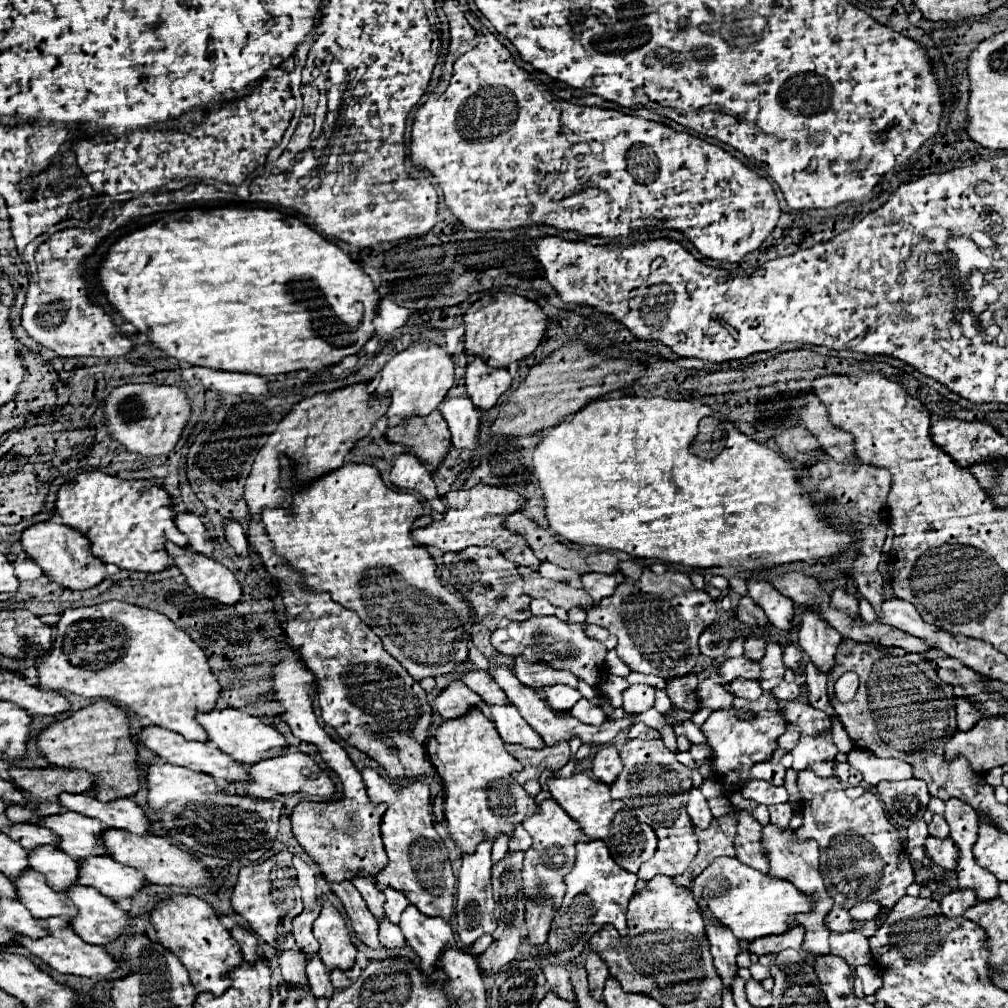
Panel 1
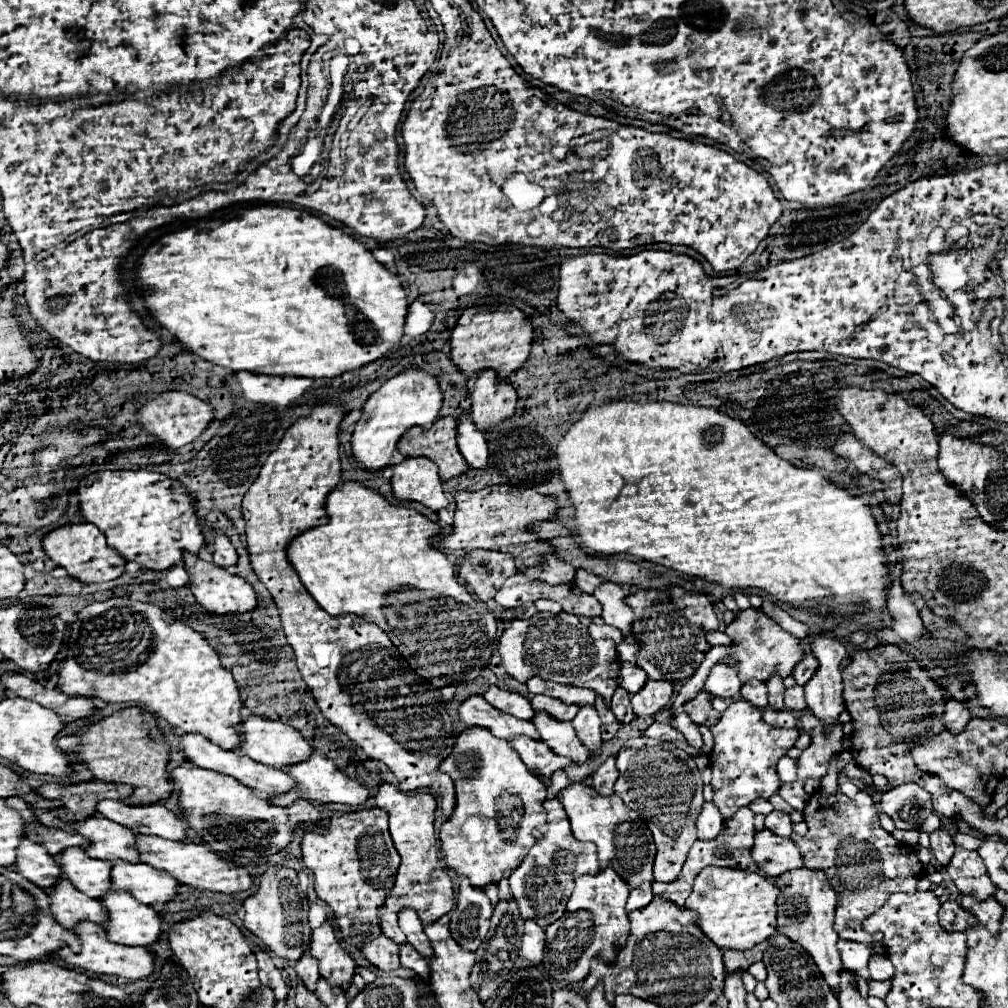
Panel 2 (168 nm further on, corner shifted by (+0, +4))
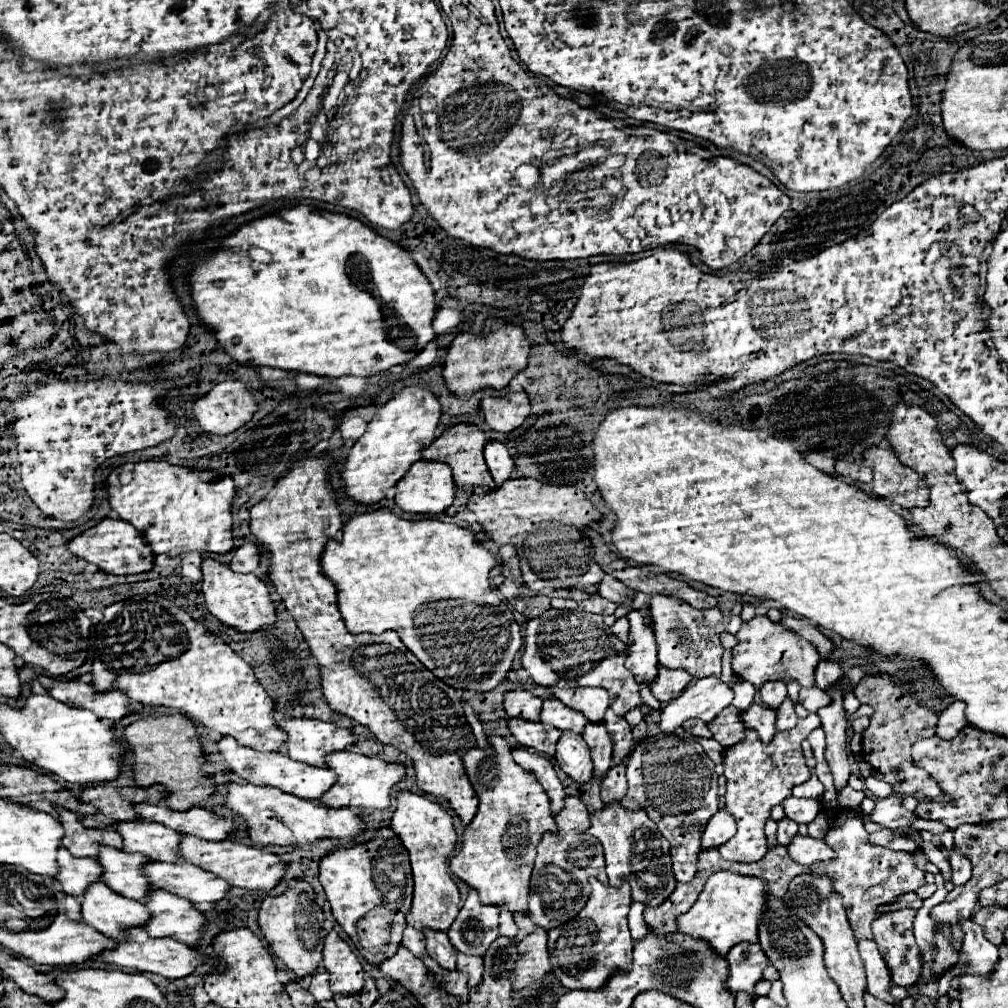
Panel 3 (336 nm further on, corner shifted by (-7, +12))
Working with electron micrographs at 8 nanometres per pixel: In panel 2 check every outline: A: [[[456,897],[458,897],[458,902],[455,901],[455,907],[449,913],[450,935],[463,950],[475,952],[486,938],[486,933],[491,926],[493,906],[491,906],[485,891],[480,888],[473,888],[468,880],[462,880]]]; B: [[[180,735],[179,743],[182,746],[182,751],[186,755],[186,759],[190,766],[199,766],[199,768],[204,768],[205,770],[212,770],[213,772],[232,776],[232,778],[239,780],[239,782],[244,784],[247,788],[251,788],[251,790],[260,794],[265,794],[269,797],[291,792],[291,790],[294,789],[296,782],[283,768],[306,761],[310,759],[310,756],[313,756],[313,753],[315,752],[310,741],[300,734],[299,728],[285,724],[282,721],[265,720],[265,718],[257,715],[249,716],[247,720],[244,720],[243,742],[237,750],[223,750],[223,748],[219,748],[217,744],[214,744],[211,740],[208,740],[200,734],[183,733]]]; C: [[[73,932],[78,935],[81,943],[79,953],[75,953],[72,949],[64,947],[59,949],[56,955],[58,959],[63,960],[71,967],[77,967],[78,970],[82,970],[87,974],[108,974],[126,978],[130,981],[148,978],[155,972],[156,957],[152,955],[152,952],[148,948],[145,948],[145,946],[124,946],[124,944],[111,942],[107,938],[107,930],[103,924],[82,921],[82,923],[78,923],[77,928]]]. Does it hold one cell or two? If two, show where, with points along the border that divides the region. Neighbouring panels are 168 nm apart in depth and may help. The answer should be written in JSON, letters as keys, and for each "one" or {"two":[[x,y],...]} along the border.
{"A":"one","B":{"two":[[236,750],[245,753],[256,761],[282,769]]},"C":"one"}

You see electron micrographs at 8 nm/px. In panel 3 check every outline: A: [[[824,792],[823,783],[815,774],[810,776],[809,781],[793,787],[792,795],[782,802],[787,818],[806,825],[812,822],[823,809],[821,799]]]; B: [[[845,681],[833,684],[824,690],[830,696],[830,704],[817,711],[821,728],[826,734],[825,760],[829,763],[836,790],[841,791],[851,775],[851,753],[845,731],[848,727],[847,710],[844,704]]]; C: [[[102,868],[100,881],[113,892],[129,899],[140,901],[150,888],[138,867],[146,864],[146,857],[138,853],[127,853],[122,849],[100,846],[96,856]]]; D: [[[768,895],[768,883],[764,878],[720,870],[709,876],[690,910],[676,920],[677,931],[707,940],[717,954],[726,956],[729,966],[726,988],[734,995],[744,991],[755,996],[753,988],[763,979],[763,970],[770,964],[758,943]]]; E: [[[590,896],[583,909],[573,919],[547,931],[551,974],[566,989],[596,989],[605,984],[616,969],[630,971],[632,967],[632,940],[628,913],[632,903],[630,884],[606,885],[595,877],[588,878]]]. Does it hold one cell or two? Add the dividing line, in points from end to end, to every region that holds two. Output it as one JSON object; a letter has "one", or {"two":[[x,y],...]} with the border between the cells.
{"A":{"two":[[791,795],[818,798],[820,800]]},"B":"one","C":"one","D":{"two":[[757,943],[741,941],[733,945],[726,955]]},"E":"one"}

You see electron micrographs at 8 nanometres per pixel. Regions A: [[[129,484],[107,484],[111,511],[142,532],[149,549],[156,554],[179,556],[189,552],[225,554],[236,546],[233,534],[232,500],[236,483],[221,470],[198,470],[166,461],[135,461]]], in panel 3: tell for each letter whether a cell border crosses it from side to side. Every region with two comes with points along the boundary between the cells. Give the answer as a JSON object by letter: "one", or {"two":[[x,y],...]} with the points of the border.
{"A":"one"}

